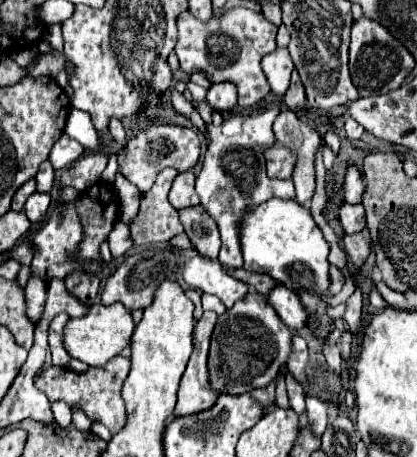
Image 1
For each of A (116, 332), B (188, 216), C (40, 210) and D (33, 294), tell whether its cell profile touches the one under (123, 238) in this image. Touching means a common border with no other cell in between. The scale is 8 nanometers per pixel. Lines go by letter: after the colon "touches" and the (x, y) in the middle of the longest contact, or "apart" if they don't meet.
A: apart
B: apart
C: apart
D: apart

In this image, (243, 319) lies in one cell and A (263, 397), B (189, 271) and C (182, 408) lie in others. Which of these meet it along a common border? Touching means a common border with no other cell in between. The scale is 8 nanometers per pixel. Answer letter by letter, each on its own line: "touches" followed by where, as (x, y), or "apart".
A: touches (261, 387)
B: touches (239, 299)
C: touches (207, 359)

